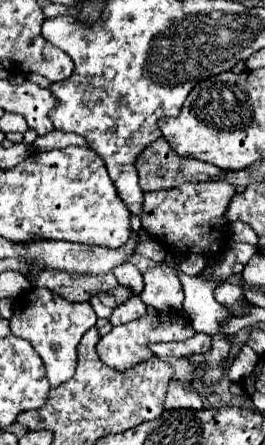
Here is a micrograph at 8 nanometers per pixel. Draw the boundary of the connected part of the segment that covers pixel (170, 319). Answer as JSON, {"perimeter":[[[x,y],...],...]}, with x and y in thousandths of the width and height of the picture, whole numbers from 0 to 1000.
{"perimeter":[[[558,692],[558,710],[506,719],[506,724],[483,724],[483,728],[460,728],[460,733],[430,733],[392,760],[377,760],[362,787],[370,787],[370,800],[385,813],[400,813],[415,827],[430,827],[445,836],[468,836],[483,827],[506,827],[513,818],[574,804],[558,773],[702,764],[732,751],[740,751],[732,737],[709,733],[687,715],[672,715],[664,701],[596,701],[596,697]]]}

